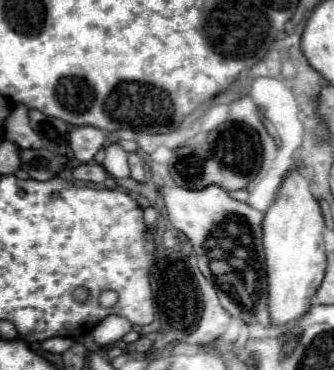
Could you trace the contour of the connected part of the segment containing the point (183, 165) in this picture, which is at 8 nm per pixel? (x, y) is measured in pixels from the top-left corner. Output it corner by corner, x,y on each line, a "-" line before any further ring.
220,124
212,130
200,144
184,146
174,150
172,160
168,164
172,180
190,190
202,190
206,186
222,186
226,190
244,188
258,174
262,164
262,148
258,134
246,124

